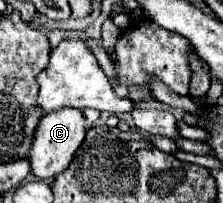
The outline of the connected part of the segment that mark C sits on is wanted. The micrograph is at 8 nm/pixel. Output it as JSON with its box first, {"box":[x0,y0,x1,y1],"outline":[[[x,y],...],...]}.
{"box":[30,109,86,181],"outline":[[[58,109],[52,111],[48,115],[44,115],[38,123],[34,141],[32,141],[32,149],[30,149],[30,165],[32,165],[32,173],[46,181],[46,179],[54,179],[56,175],[60,175],[72,161],[76,149],[82,145],[86,135],[86,119],[84,113],[78,109]]]}

